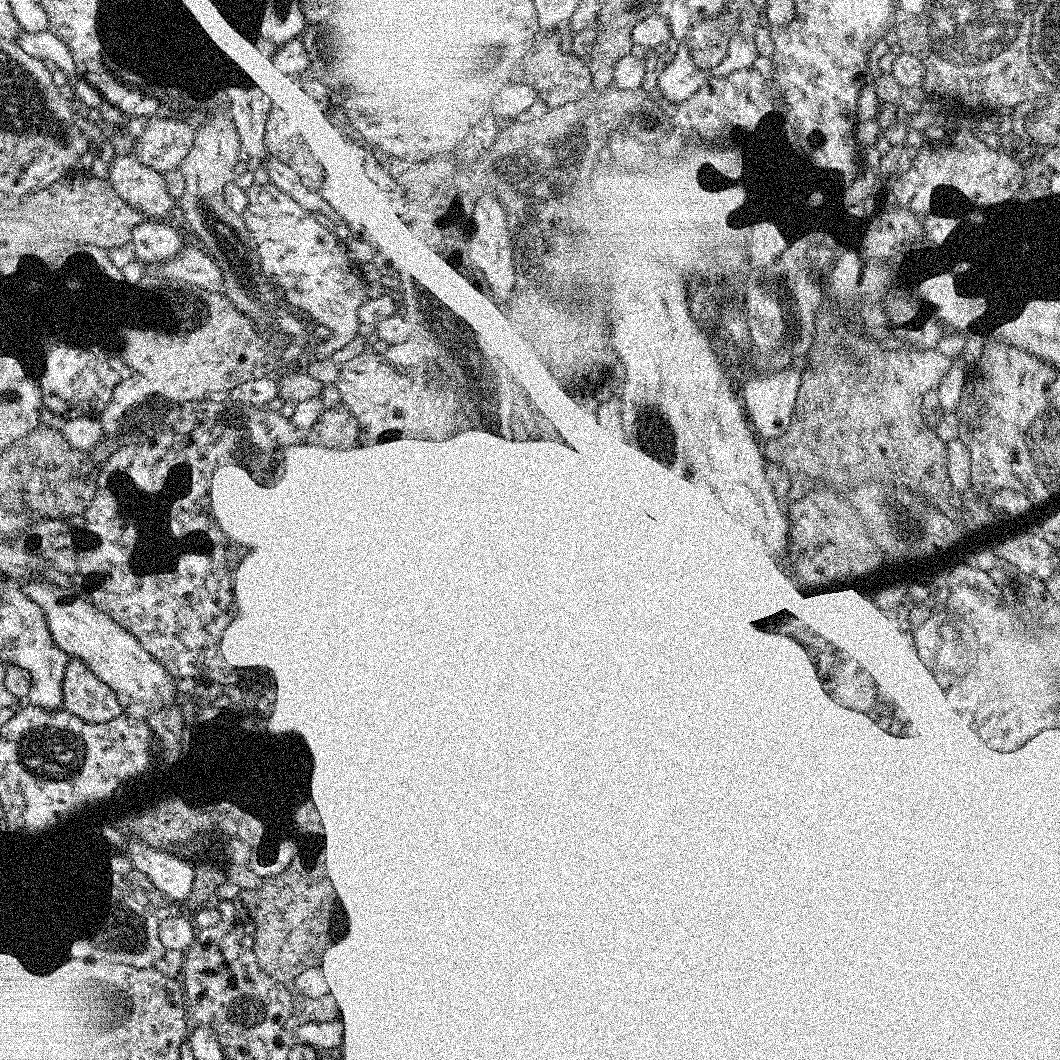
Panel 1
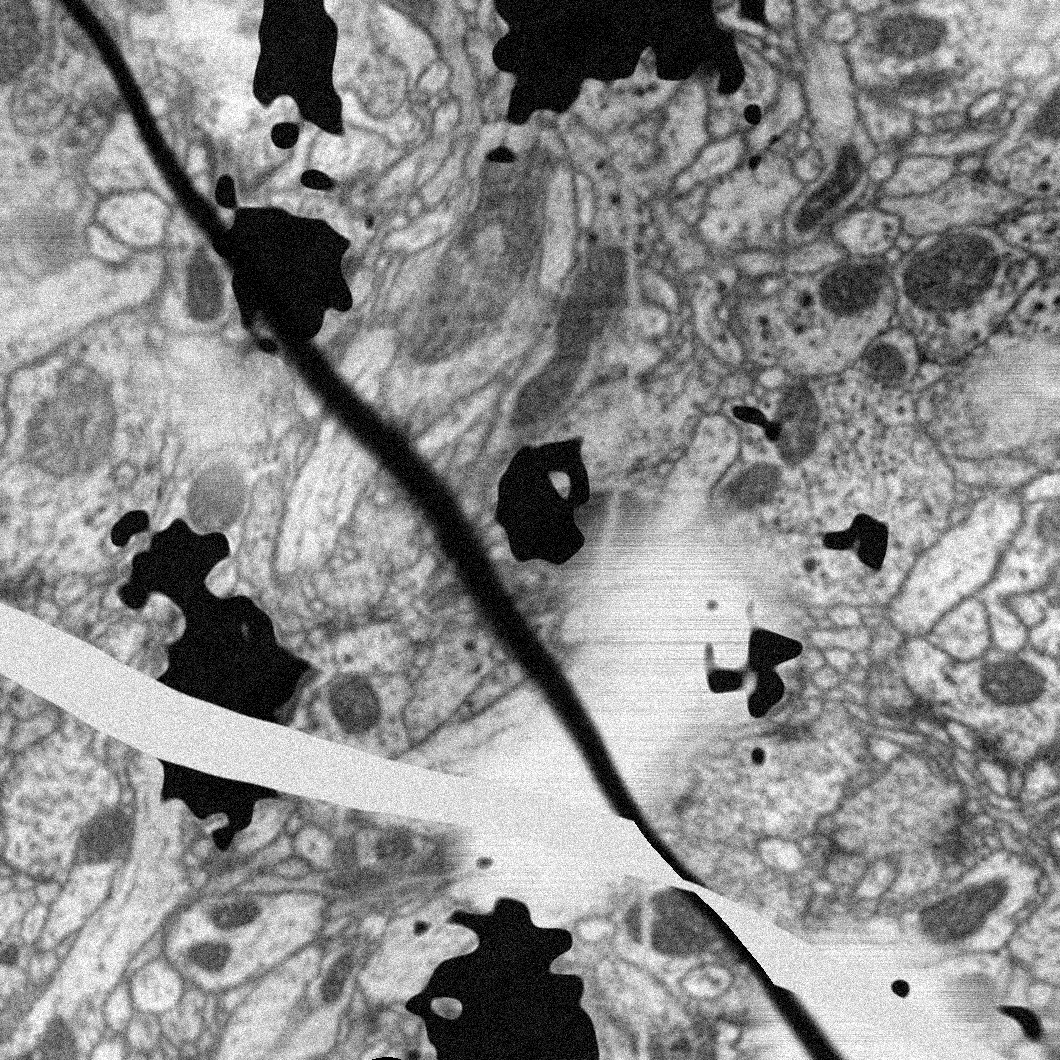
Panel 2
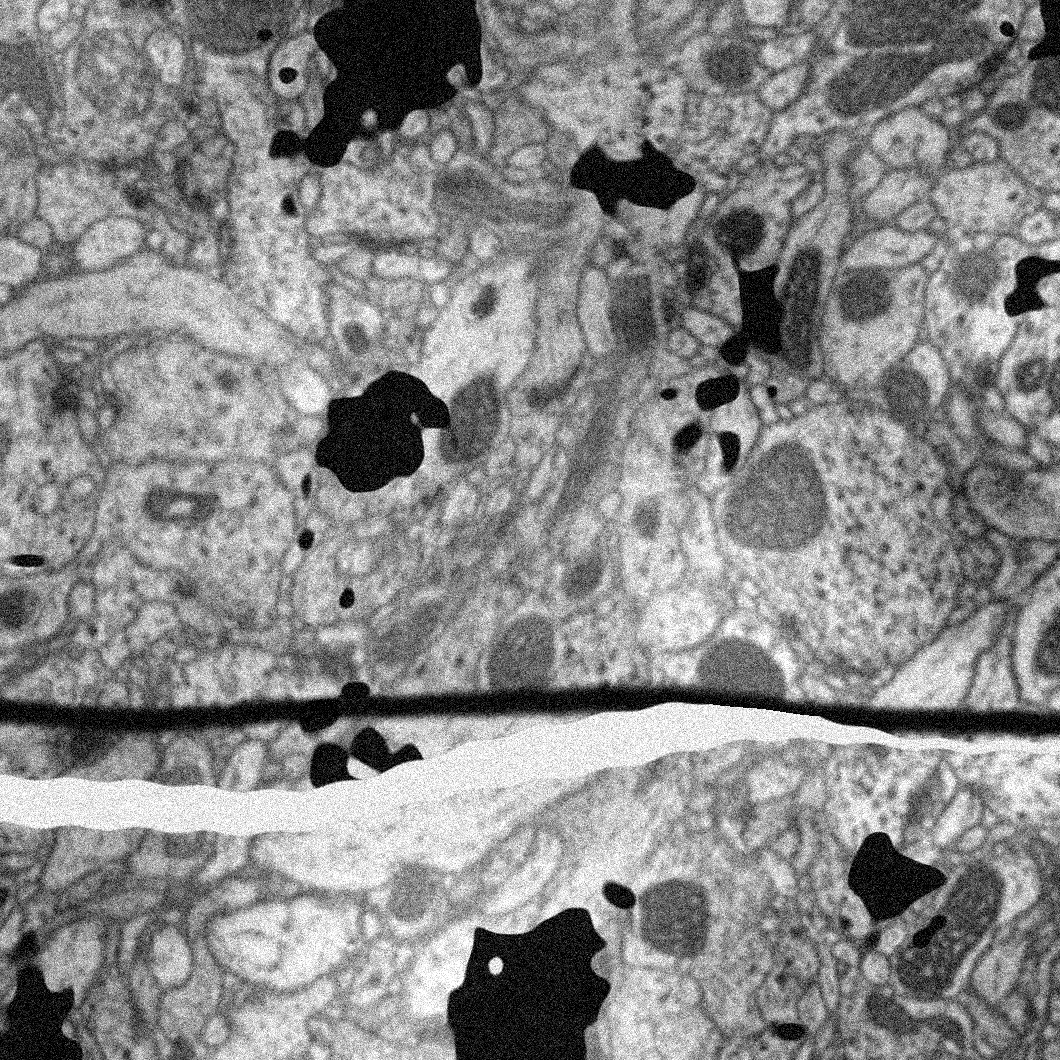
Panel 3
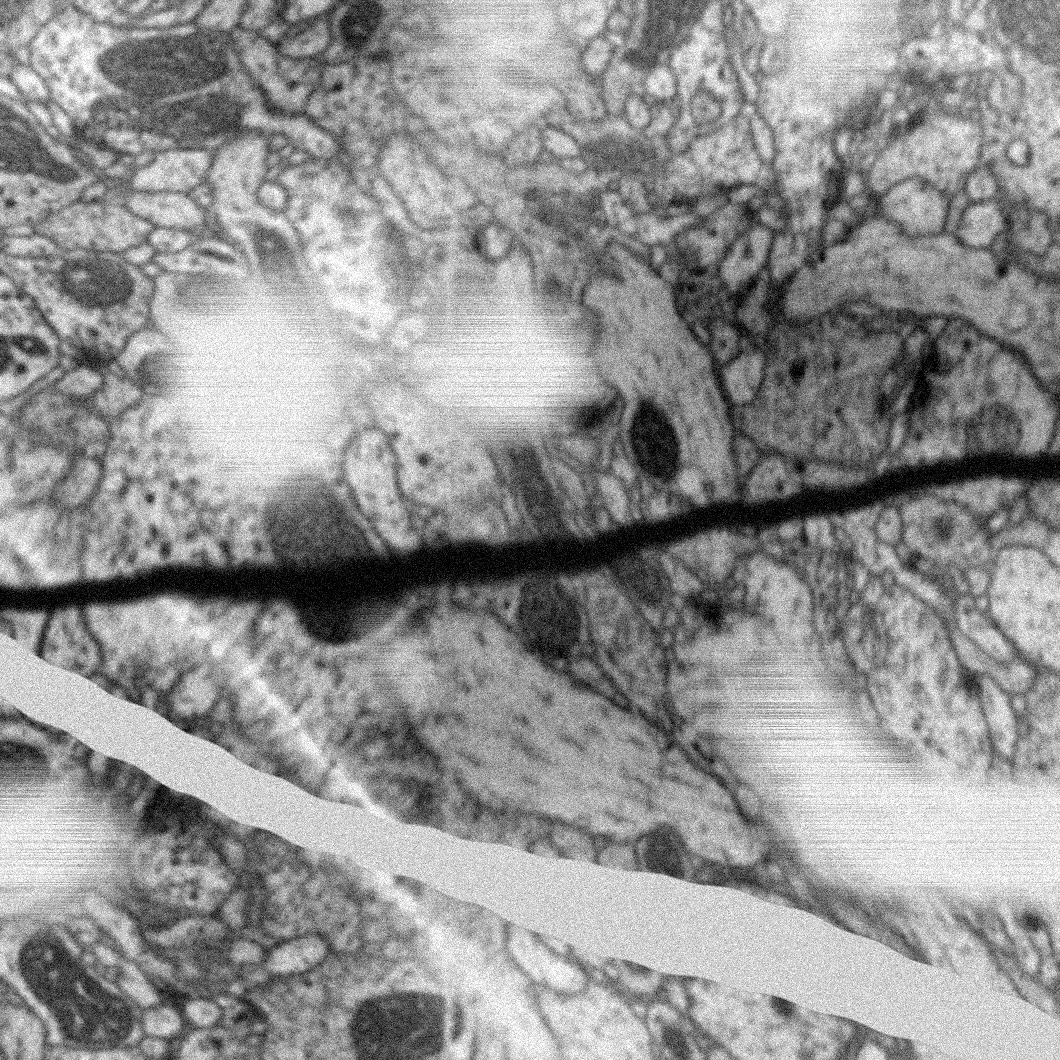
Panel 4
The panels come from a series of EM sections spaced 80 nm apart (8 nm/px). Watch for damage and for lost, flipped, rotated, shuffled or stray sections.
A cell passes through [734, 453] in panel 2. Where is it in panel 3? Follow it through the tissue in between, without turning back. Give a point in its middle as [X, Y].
[736, 423]

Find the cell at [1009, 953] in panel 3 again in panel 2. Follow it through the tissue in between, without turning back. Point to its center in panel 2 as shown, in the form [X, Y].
[1007, 1027]

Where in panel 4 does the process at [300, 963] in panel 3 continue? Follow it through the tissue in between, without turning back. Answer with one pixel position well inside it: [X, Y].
[770, 1032]

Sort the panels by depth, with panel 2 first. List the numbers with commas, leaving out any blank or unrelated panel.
2, 1, 4, 3

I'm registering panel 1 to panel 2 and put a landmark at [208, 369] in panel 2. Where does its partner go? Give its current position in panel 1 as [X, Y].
[901, 391]

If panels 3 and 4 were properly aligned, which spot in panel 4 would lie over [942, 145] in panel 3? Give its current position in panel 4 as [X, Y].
[138, 191]

